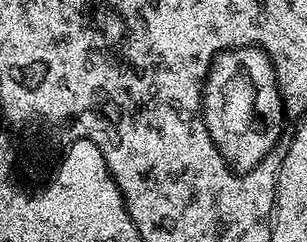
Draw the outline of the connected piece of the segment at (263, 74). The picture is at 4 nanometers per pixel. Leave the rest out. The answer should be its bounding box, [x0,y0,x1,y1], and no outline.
[202,47,286,171]

